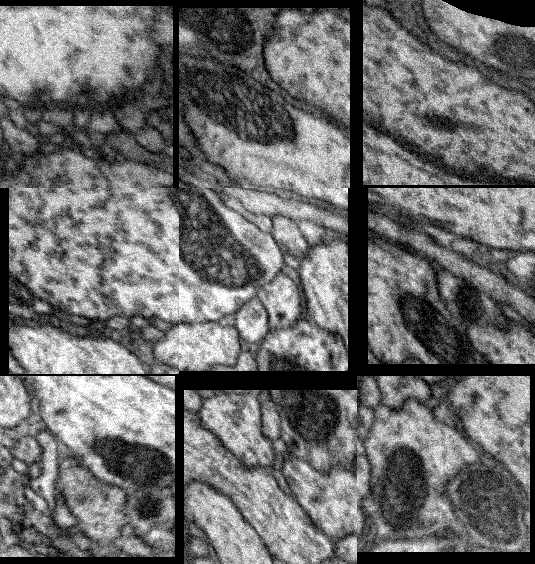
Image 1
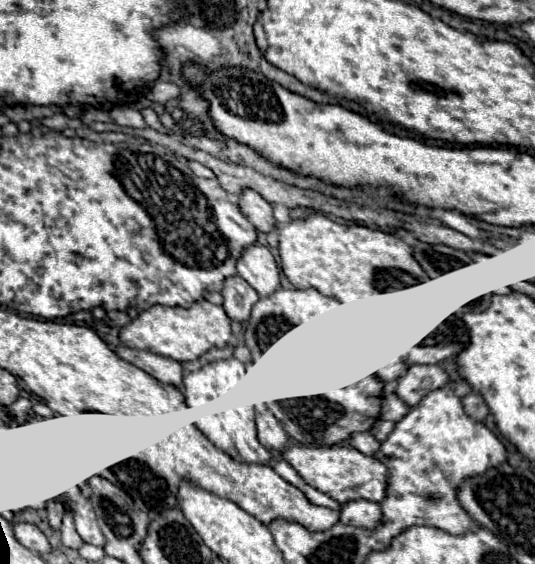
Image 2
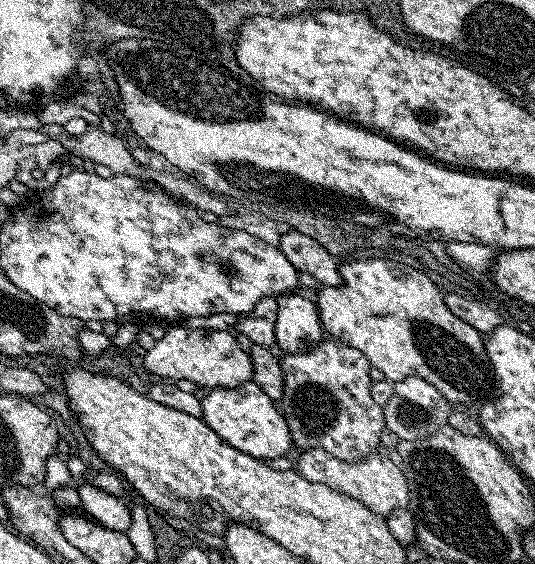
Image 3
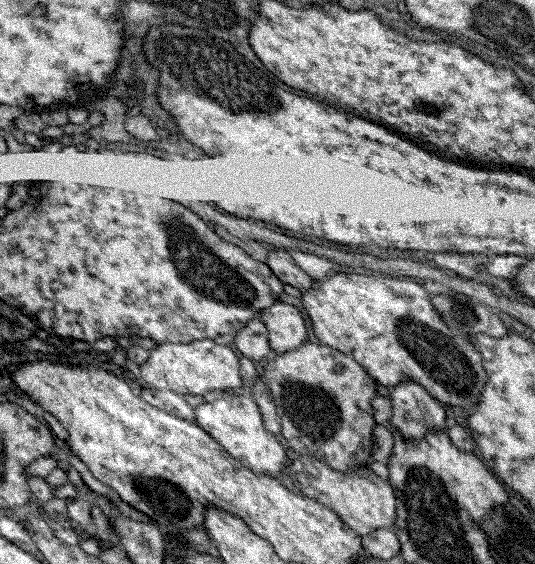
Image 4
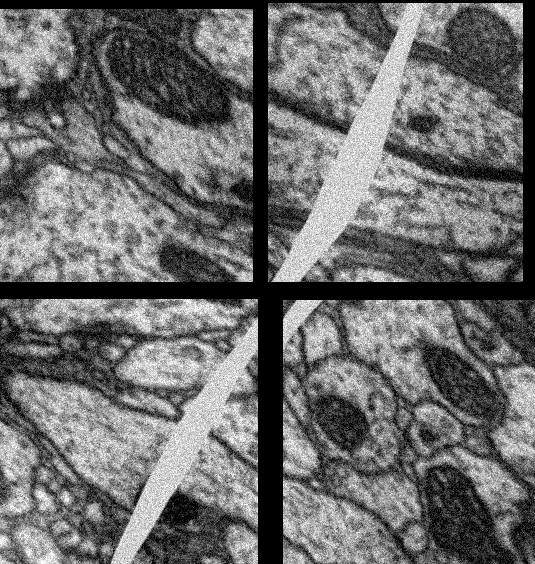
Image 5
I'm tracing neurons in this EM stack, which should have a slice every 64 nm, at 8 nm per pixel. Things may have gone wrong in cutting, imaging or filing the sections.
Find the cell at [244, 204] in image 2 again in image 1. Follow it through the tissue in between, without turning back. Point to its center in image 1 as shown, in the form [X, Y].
[290, 239]

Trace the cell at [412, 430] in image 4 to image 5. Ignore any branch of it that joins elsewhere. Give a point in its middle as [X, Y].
[434, 427]

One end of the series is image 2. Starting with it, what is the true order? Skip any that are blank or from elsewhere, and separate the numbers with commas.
2, 1, 4, 5, 3

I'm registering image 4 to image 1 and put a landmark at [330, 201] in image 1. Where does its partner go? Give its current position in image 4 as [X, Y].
[324, 236]

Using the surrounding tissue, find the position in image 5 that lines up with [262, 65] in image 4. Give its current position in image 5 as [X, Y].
[212, 69]

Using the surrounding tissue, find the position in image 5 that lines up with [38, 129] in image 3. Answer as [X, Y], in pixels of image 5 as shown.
[19, 122]

